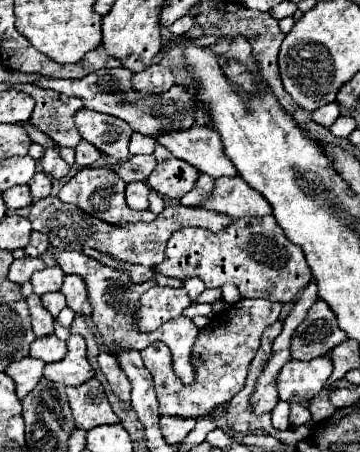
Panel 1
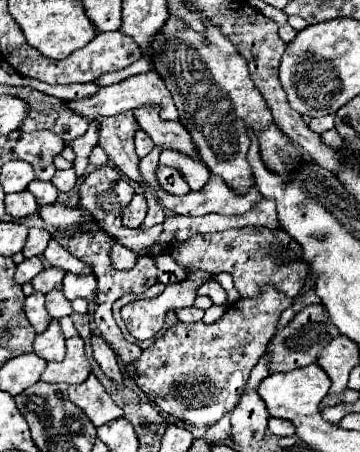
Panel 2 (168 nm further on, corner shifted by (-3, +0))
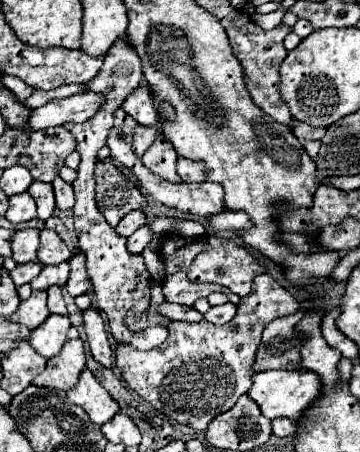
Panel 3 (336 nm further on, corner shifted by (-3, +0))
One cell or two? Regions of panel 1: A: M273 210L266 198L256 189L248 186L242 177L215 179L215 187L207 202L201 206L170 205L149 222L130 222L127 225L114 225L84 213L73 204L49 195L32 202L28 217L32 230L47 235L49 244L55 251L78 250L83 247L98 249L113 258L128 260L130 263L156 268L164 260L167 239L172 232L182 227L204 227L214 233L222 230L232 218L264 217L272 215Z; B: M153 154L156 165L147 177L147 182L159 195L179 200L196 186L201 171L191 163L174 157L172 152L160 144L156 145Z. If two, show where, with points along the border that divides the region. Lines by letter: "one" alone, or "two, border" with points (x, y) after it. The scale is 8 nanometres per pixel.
A: two, border (201, 206), (221, 212), (231, 218)
B: one

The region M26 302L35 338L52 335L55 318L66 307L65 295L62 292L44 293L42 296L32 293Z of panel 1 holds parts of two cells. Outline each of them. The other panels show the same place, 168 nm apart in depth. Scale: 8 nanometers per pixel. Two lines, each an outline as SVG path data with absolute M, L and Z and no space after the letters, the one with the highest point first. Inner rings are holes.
M62 292L44 293L41 296L42 304L53 317L57 317L66 307L65 295Z
M32 293L30 297L26 298L26 302L29 307L31 327L35 338L52 335L56 320L43 306L41 296Z

